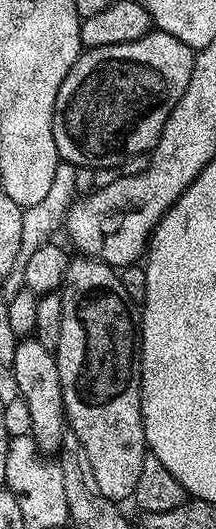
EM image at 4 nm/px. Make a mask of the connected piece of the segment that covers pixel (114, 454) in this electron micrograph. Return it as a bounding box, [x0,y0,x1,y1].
[55,258,147,501]

